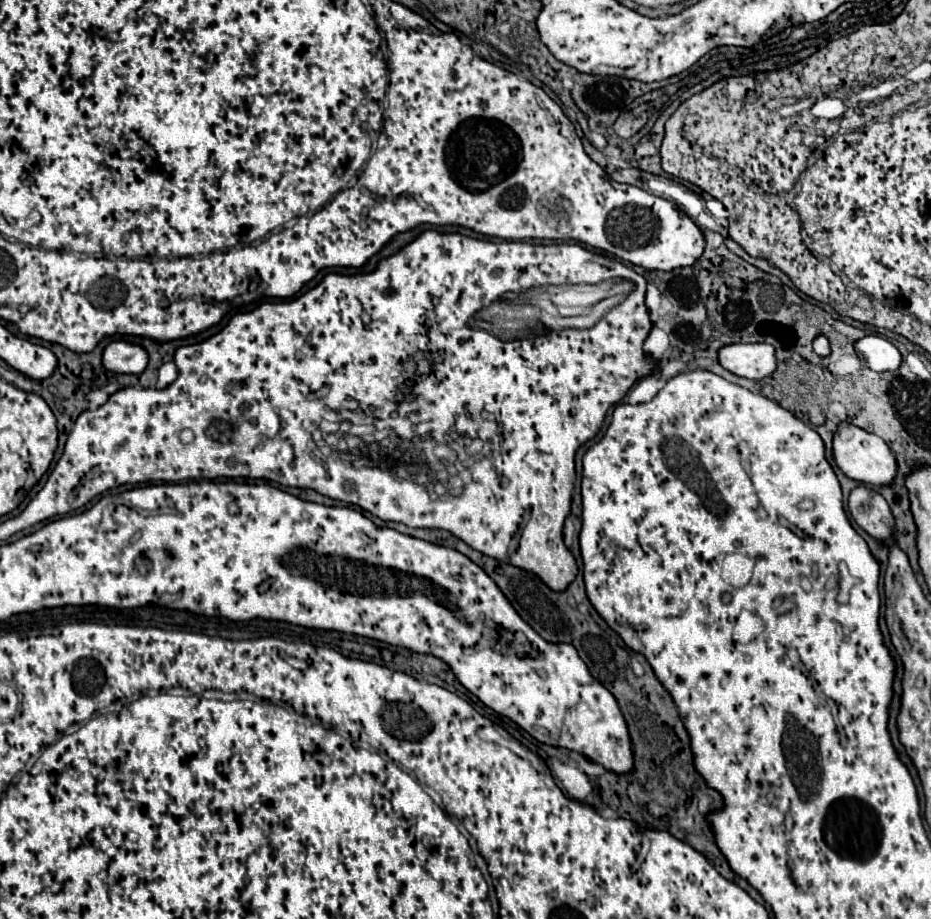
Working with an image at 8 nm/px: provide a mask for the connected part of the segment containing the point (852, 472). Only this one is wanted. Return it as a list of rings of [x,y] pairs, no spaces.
[[[841,423],[835,433],[833,457],[839,465],[839,469],[847,477],[861,481],[861,483],[869,483],[869,485],[877,485],[877,487],[891,485],[897,475],[897,461],[895,461],[893,451],[887,447],[887,443],[881,437],[877,437],[869,431],[863,431],[855,425],[849,425],[849,423]]]

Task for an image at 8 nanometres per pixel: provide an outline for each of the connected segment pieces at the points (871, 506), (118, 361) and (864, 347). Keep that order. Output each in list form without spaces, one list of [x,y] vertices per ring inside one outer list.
[[[861,485],[851,491],[849,513],[855,519],[855,523],[861,529],[865,529],[871,537],[879,541],[887,541],[893,535],[895,529],[893,513],[887,501],[883,499],[883,495],[871,487]]]
[[[113,341],[103,351],[103,367],[113,373],[141,373],[145,359],[143,347],[127,341]]]
[[[867,335],[867,337],[859,339],[855,343],[855,351],[867,363],[869,369],[879,371],[879,373],[897,371],[903,361],[903,355],[899,353],[899,349],[891,341],[879,337],[879,335]]]

